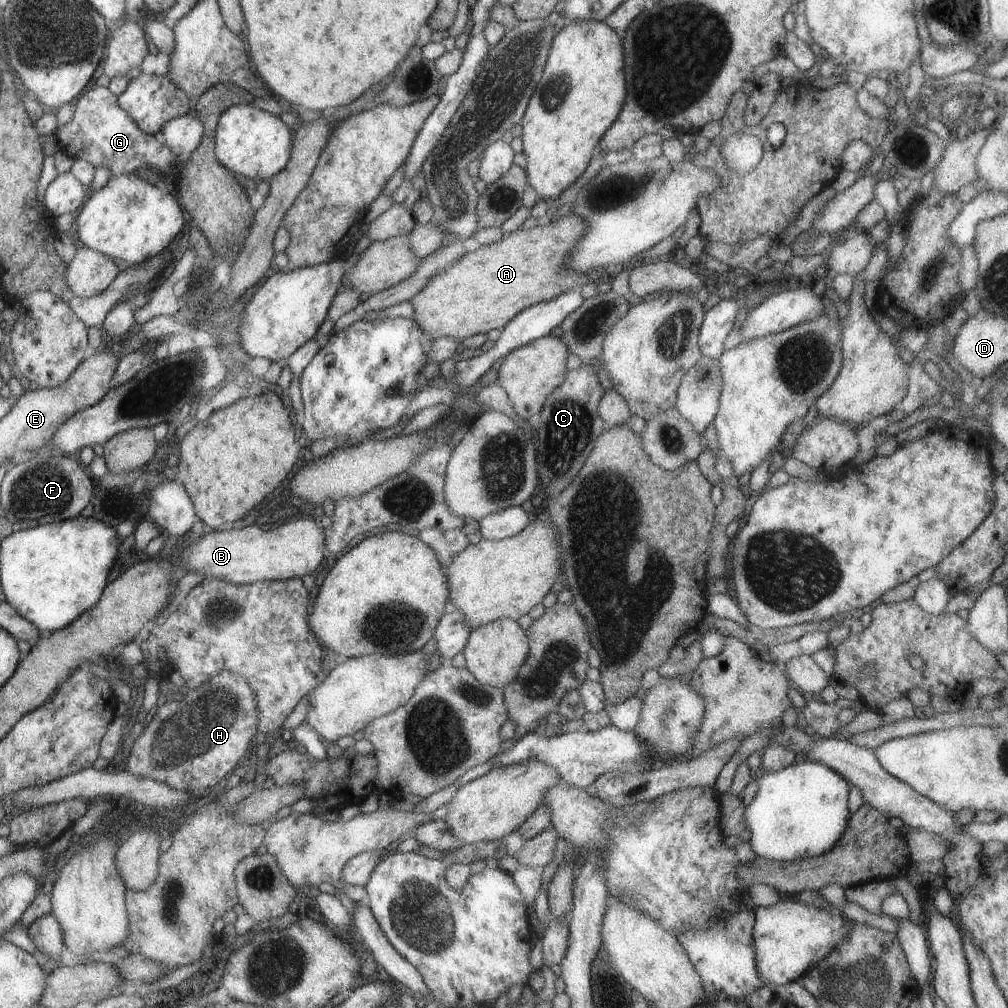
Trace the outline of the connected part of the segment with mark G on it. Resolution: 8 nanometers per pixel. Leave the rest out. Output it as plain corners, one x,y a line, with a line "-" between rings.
93,86
91,90
87,90
83,96
79,96
79,100
75,102
75,111
71,122
59,126
54,131
56,140
63,151
71,159
83,160
93,167
100,165
108,166
113,175
121,175
122,173
134,172
136,168
144,166
155,173
158,173
162,178
171,184
169,189
172,190
172,185
176,181
179,173
179,168
175,166
176,157
163,145
158,136
147,135
133,123
133,120
121,111
121,108
116,104
116,97
109,92
108,88

